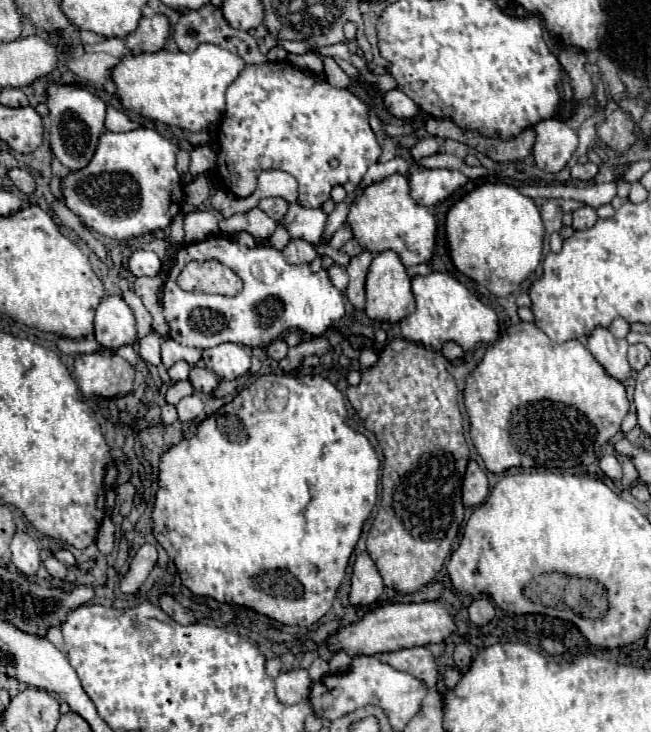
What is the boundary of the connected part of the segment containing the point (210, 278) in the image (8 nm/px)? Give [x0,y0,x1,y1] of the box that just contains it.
[177,260,243,296]

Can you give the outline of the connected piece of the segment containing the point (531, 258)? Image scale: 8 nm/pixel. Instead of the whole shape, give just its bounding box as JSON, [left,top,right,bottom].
[445,184,545,296]

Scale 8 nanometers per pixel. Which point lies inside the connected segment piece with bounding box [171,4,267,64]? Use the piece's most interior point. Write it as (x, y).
(207, 24)

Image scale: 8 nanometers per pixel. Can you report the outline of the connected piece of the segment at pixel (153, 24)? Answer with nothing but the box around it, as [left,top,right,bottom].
[125,14,169,54]

